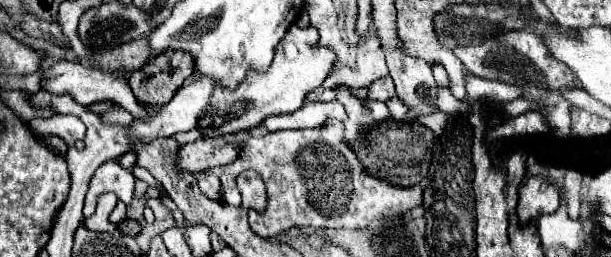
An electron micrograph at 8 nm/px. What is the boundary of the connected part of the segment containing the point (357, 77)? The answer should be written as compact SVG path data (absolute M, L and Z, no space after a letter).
M377 35L369 37L363 45L357 47L357 51L359 51L359 55L357 55L353 71L348 67L335 67L328 75L327 81L323 83L323 87L327 87L327 89L331 89L335 85L367 87L373 81L377 81L379 77L385 77L389 73Z

